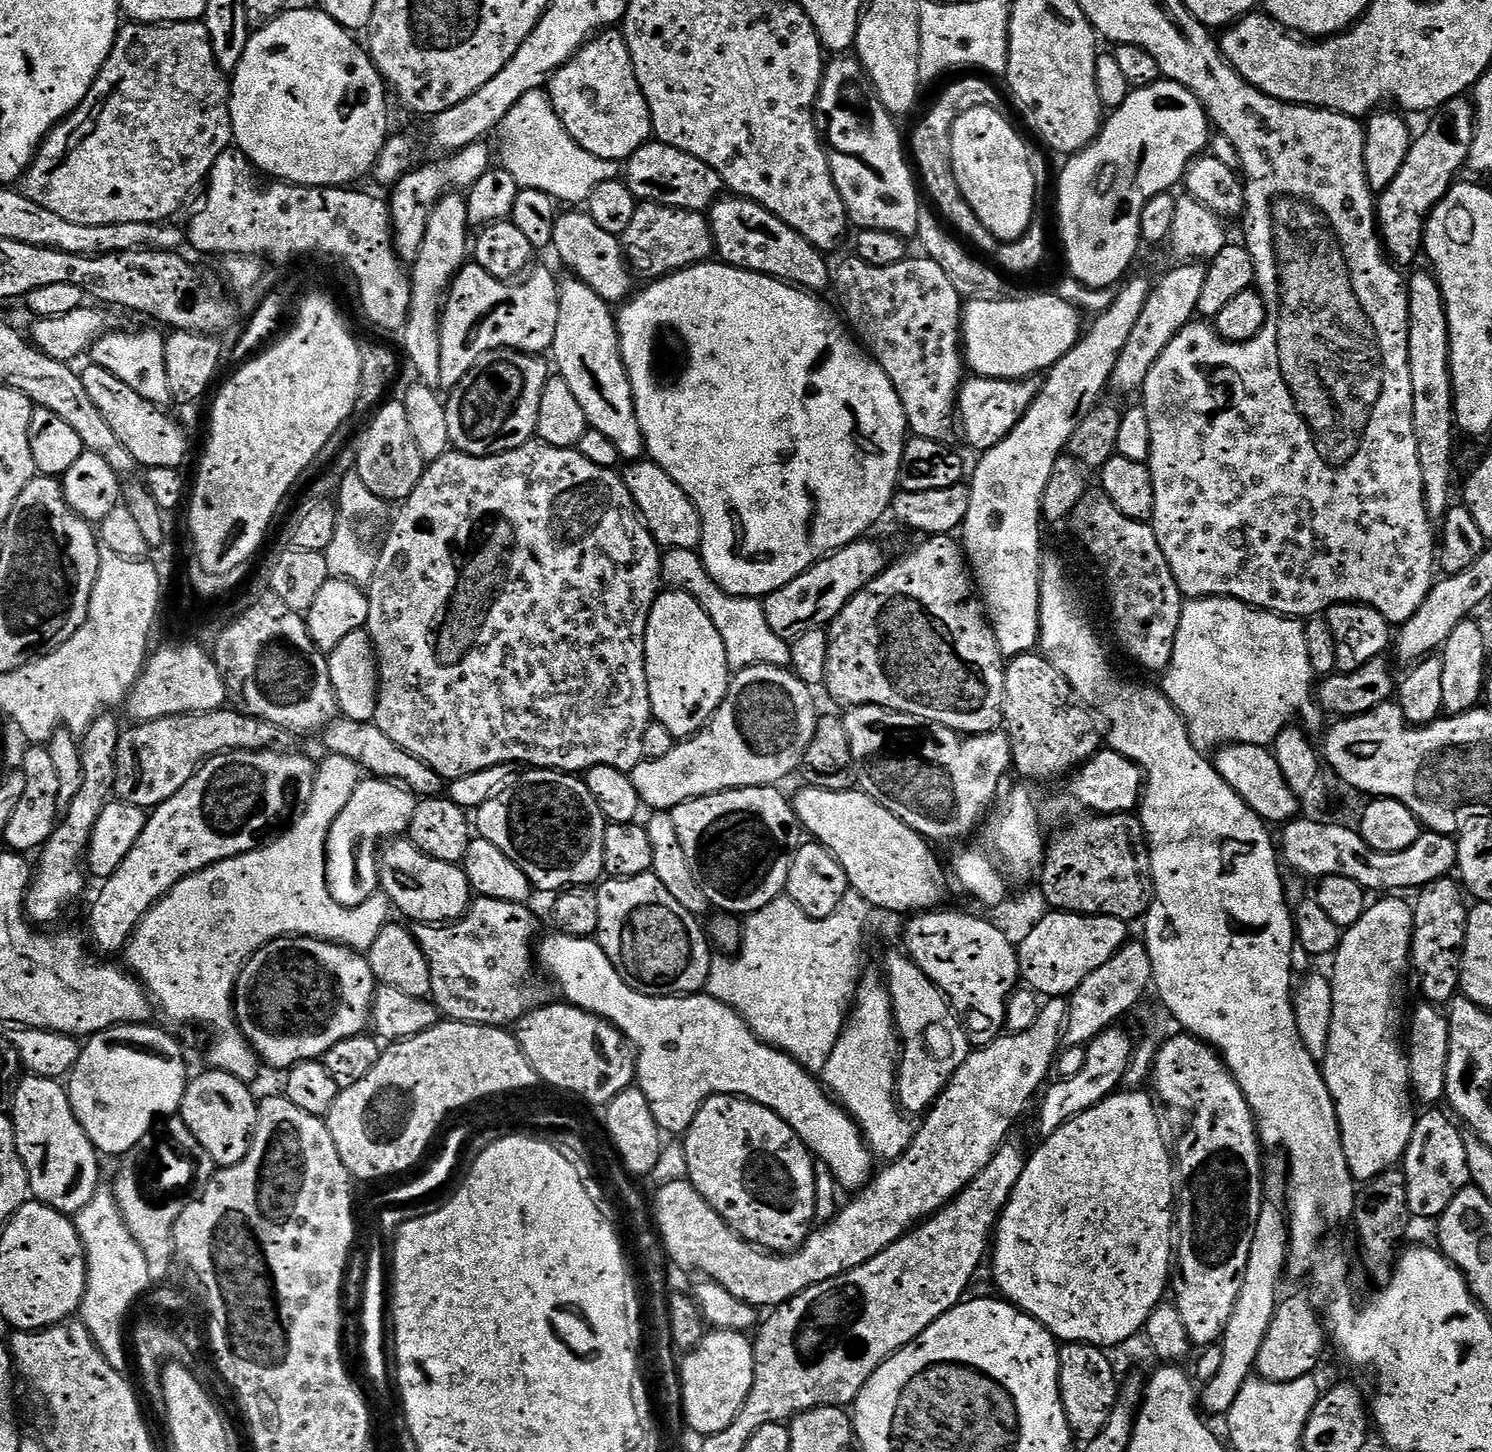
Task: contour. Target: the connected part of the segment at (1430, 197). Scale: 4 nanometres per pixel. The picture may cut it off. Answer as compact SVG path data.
M1467 95L1458 98L1450 98L1442 107L1431 113L1428 125L1424 128L1424 133L1417 135L1410 146L1409 161L1425 160L1428 164L1436 164L1436 174L1410 174L1410 172L1399 172L1394 182L1387 187L1384 193L1377 199L1377 227L1381 235L1385 249L1392 255L1393 263L1397 267L1407 268L1423 251L1424 230L1428 223L1428 216L1436 208L1438 202L1442 200L1451 188L1452 183L1457 181L1460 171L1465 171L1468 155L1472 149L1472 143L1476 137L1476 106Z

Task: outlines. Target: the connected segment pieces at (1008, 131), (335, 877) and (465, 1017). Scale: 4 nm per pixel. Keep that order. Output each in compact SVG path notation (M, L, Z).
M978 104L957 118L952 127L952 169L962 198L978 214L979 227L990 230L996 240L1007 242L1026 234L1038 212L1038 189L1034 170L1028 168L1028 144L998 109Z
M361 779L354 794L350 794L350 802L346 802L346 810L338 814L334 826L328 831L325 876L329 892L338 903L356 907L377 892L380 888L382 845L389 838L400 838L407 833L417 803L417 797L413 793L393 781Z
M476 896L467 914L460 920L443 926L421 923L415 925L416 941L418 946L422 946L430 966L430 999L447 1019L461 1020L467 1024L485 1024L491 1028L512 1026L533 1008L553 1003L553 985L548 985L536 973L536 964L532 961L532 943L536 940L536 916L530 909L528 904Z

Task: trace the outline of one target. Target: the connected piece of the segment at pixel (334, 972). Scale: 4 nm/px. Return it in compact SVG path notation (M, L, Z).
M280 936L259 948L244 963L236 979L234 1015L241 1037L257 1057L272 1068L287 1070L303 1060L320 1060L330 1046L361 1035L372 1019L372 1000L377 987L367 955L310 936Z

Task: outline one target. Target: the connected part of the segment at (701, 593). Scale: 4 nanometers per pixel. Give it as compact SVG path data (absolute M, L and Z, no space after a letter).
M691 548L667 549L662 556L662 580L665 585L693 596L702 610L706 610L710 622L714 622L726 646L729 669L739 670L756 665L787 669L791 665L792 645L789 641L778 638L774 630L770 630L763 603L750 596L731 596L729 592L722 590L716 585L714 578L710 578L699 551Z

